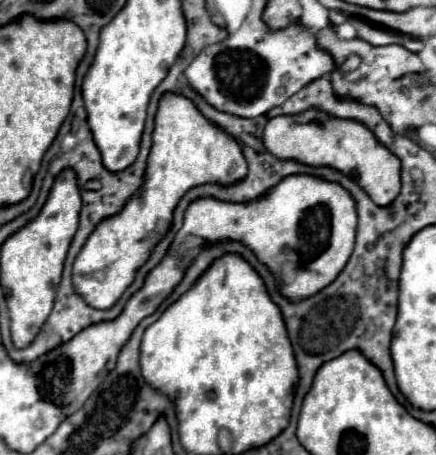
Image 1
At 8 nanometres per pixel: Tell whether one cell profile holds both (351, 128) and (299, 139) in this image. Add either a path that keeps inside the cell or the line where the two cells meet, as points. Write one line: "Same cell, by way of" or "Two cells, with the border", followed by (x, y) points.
Same cell, by way of (324, 135)

